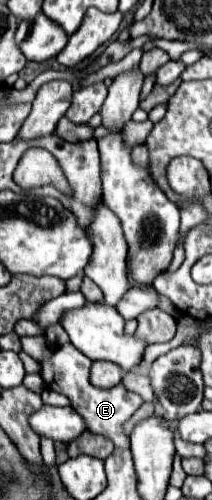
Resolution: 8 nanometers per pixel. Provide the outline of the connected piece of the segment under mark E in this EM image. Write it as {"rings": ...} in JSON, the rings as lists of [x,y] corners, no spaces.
{"rings":[[[67,343],[59,347],[51,359],[41,363],[41,377],[51,389],[63,393],[71,401],[71,407],[85,419],[87,429],[91,433],[111,439],[117,449],[127,449],[129,437],[125,435],[123,423],[131,419],[131,415],[141,407],[143,399],[137,393],[127,391],[123,385],[115,385],[113,389],[93,387],[89,381],[89,369],[91,369],[91,361],[83,353],[79,353],[71,343]]]}

